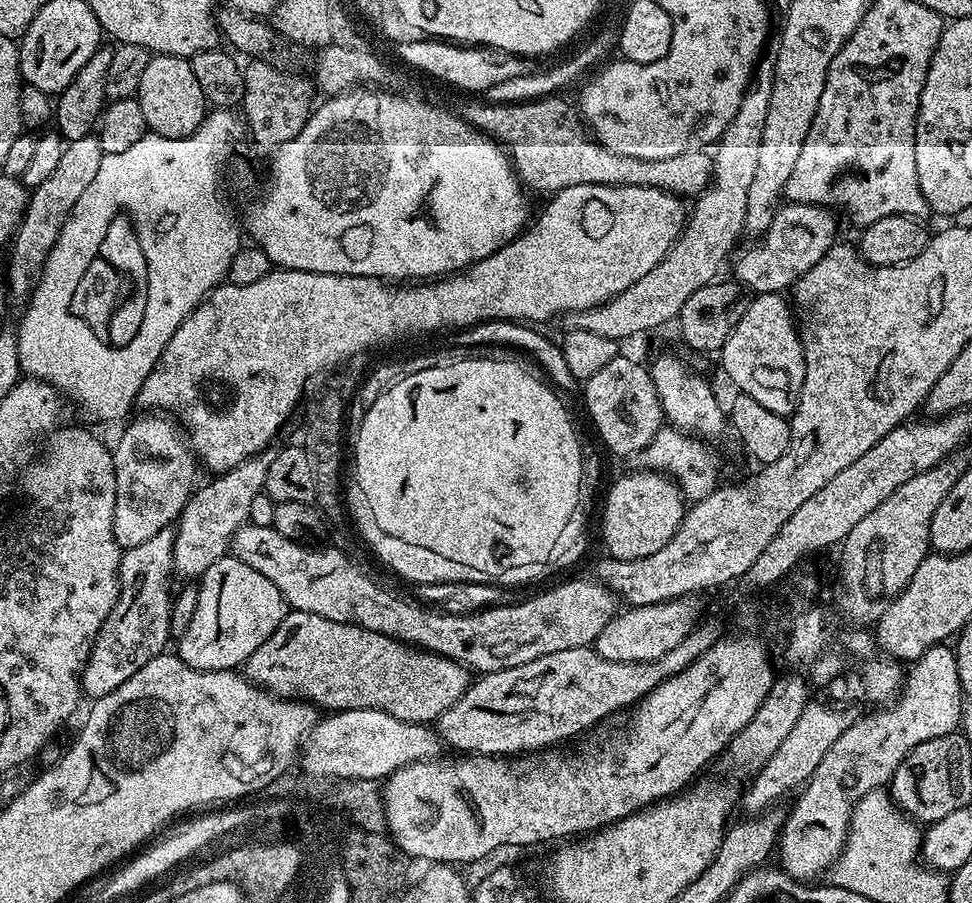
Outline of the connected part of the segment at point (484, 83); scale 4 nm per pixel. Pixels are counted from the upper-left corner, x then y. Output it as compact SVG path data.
M421 38L397 45L396 52L410 66L452 86L470 92L485 93L504 80L528 75L536 70L535 61L529 57L513 56L500 49L486 46L463 46L444 40Z

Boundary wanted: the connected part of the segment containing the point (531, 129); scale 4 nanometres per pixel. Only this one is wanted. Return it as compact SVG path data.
M553 94L515 104L484 102L481 108L467 113L472 127L503 145L525 189L555 194L566 190L566 186L621 184L650 186L681 198L695 198L712 183L712 156L707 151L658 160L619 156L589 135L577 105L567 104L562 96Z

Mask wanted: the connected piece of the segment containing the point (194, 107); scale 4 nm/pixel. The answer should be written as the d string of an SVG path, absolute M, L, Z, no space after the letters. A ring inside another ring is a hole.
M153 55L142 73L134 99L142 106L148 132L162 138L186 138L198 130L206 115L202 86L194 79L191 59Z

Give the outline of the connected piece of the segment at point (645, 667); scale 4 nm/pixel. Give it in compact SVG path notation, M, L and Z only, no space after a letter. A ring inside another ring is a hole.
M697 625L695 630L685 636L682 642L678 642L669 653L644 663L610 662L598 655L593 647L586 646L543 655L542 658L523 663L522 666L483 673L469 685L466 694L450 710L441 714L436 721L437 732L447 747L450 745L466 754L503 757L543 751L557 745L554 743L560 740L582 733L610 712L638 704L650 690L656 689L674 674L681 673L686 666L723 639L725 634L723 630L708 630Z

